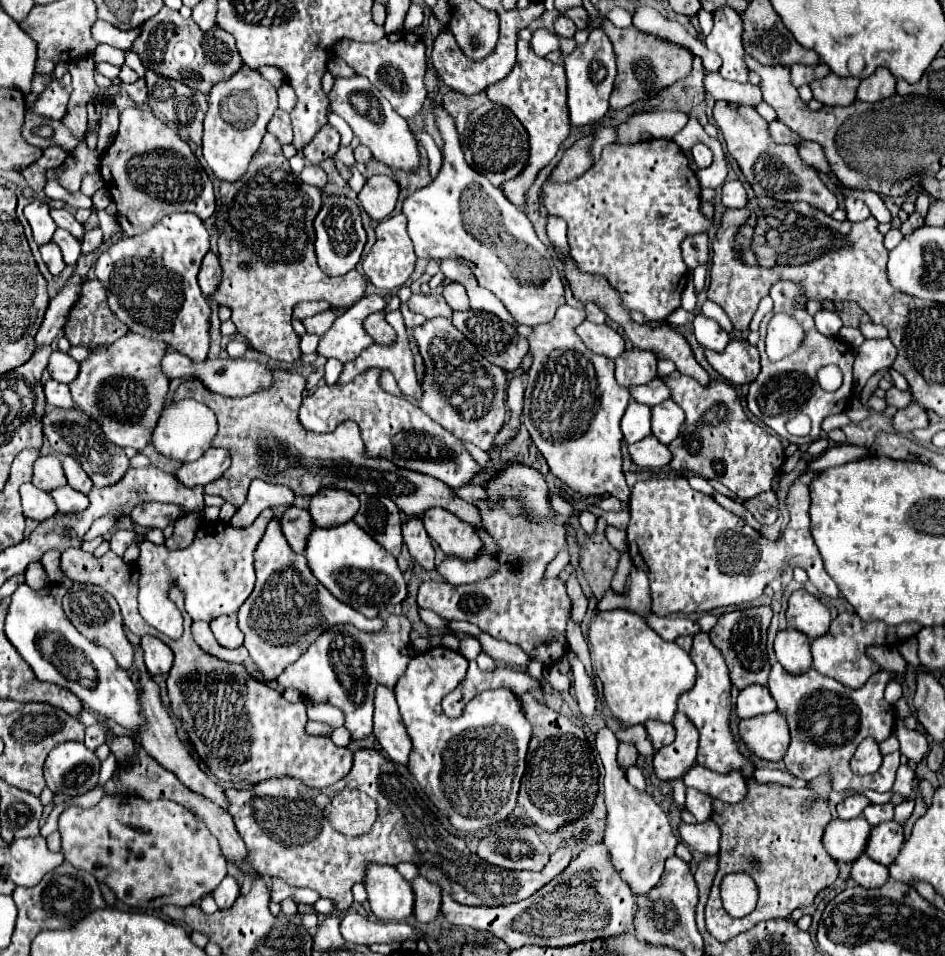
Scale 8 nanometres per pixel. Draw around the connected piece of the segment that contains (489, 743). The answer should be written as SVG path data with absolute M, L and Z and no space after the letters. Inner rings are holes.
M435 646L427 652L415 656L407 672L399 678L395 686L395 698L399 704L399 712L403 718L403 724L407 728L407 734L413 742L413 750L409 756L409 770L415 776L415 780L421 784L429 800L439 808L441 814L449 818L449 822L463 832L473 832L489 824L497 824L505 820L517 802L517 792L521 784L521 776L525 772L525 756L527 756L527 744L531 740L531 724L527 722L521 704L517 702L517 696L505 688L497 690L485 690L477 694L467 706L465 712L457 718L449 718L443 714L441 700L445 694L457 688L457 684L465 678L467 672L467 660L449 648Z

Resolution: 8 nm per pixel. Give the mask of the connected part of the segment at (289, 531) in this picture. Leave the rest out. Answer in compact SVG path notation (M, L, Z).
M291 506L281 516L281 526L283 526L283 534L289 542L289 546L293 548L293 552L303 554L305 552L305 540L309 540L309 532L315 528L309 512L303 508Z

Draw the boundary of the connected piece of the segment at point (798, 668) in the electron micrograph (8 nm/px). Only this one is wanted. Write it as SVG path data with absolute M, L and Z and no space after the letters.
M795 628L779 630L775 636L775 654L789 674L807 672L813 666L811 642Z

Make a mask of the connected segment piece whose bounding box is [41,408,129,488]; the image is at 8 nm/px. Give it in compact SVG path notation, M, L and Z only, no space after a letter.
M55 408L55 412L45 412L41 422L43 422L43 434L49 440L51 448L59 454L73 456L97 488L115 484L125 474L125 468L129 468L129 458L125 456L123 448L109 442L103 436L101 426L95 420L91 420L83 410L79 410L79 408L73 408L73 410Z

